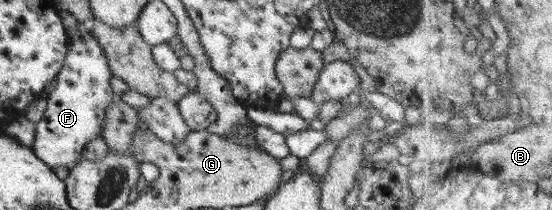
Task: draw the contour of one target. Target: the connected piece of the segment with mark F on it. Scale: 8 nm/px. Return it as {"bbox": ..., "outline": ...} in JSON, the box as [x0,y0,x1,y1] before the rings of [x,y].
{"bbox":[32,31,114,169],"outline":[[[77,31],[68,38],[67,51],[54,86],[45,100],[45,110],[35,123],[32,153],[48,167],[72,169],[81,159],[86,143],[101,135],[105,111],[114,100],[110,87],[111,72],[100,46],[90,32]]]}

